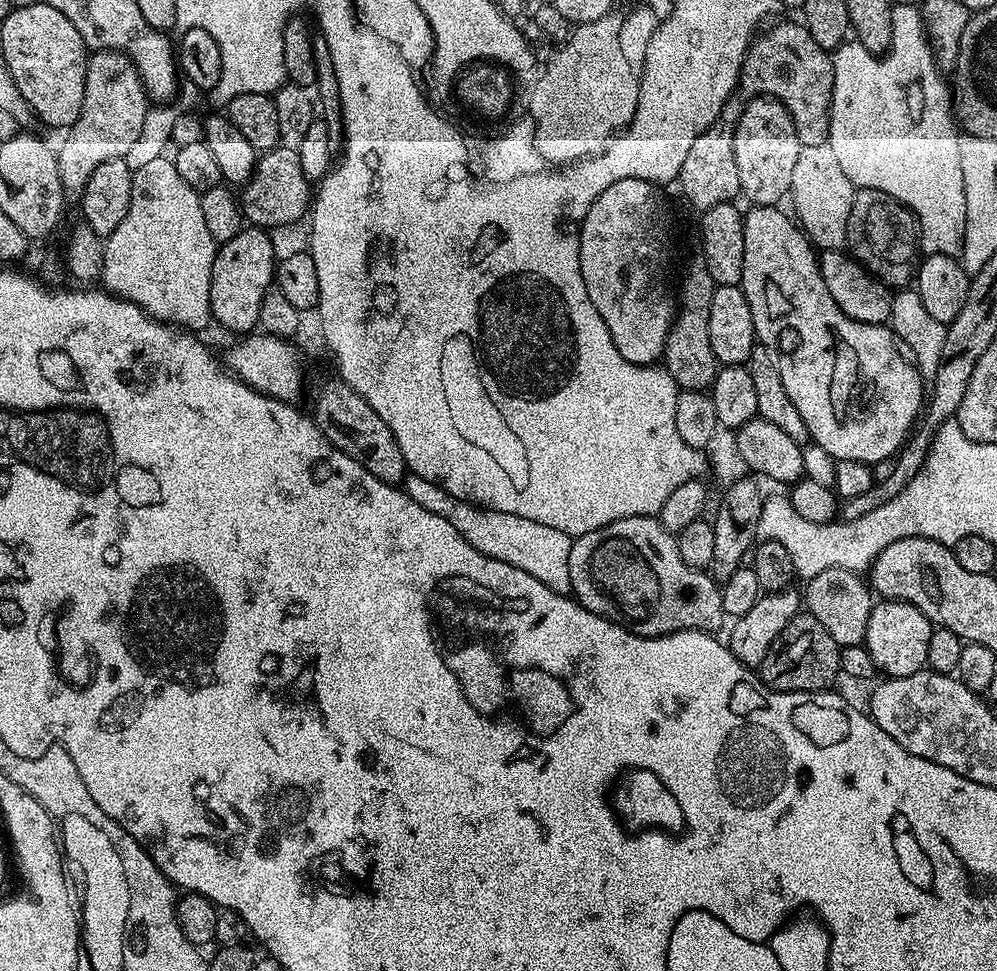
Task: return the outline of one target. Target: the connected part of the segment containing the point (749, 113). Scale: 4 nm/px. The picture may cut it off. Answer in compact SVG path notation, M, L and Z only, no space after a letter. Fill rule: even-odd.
M759 95L745 103L744 105L744 113L740 115L740 121L738 122L738 126L736 127L736 133L734 134L734 162L738 162L738 182L740 183L740 191L742 193L743 199L748 199L747 202L752 206L776 206L781 202L780 199L787 197L792 190L792 179L794 178L794 165L798 163L798 154L800 153L802 145L800 139L798 138L798 134L796 133L796 127L794 126L794 122L790 118L790 114L788 113L788 108L786 106L782 106L782 102L778 102L777 100L773 100L771 96L762 96Z

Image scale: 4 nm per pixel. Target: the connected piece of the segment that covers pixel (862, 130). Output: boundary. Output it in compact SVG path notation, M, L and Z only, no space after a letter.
M908 4L893 7L892 25L894 38L883 54L877 55L855 42L845 42L835 49L827 143L853 186L882 190L915 214L920 222L920 246L927 255L959 257L966 234L966 193L962 191L962 165L958 155L961 133L954 115L950 84L940 77L942 69L936 62L921 9Z

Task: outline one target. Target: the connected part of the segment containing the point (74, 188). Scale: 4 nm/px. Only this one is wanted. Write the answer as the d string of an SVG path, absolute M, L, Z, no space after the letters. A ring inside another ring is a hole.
M92 52L86 66L86 90L82 110L56 152L58 174L62 178L64 195L79 198L86 190L86 182L102 162L131 157L144 123L148 120L150 101L132 59L123 52Z

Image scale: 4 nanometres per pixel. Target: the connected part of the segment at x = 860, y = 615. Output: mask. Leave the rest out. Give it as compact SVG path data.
M831 568L822 570L813 580L807 581L802 588L802 600L806 610L830 633L830 638L841 648L863 644L866 638L866 624L870 622L870 614L874 603L874 593L859 572Z

